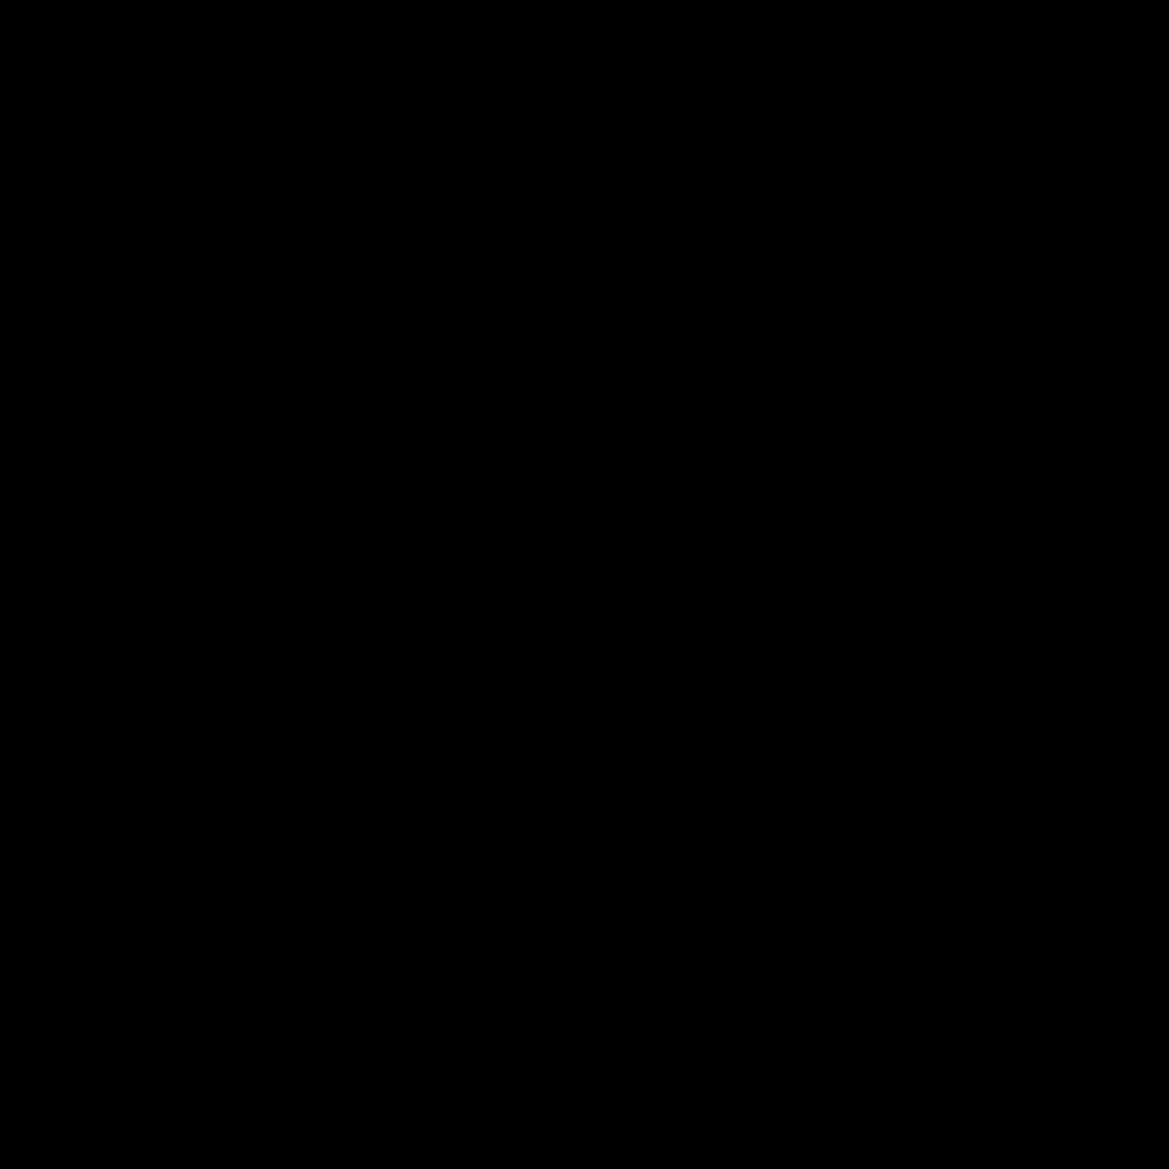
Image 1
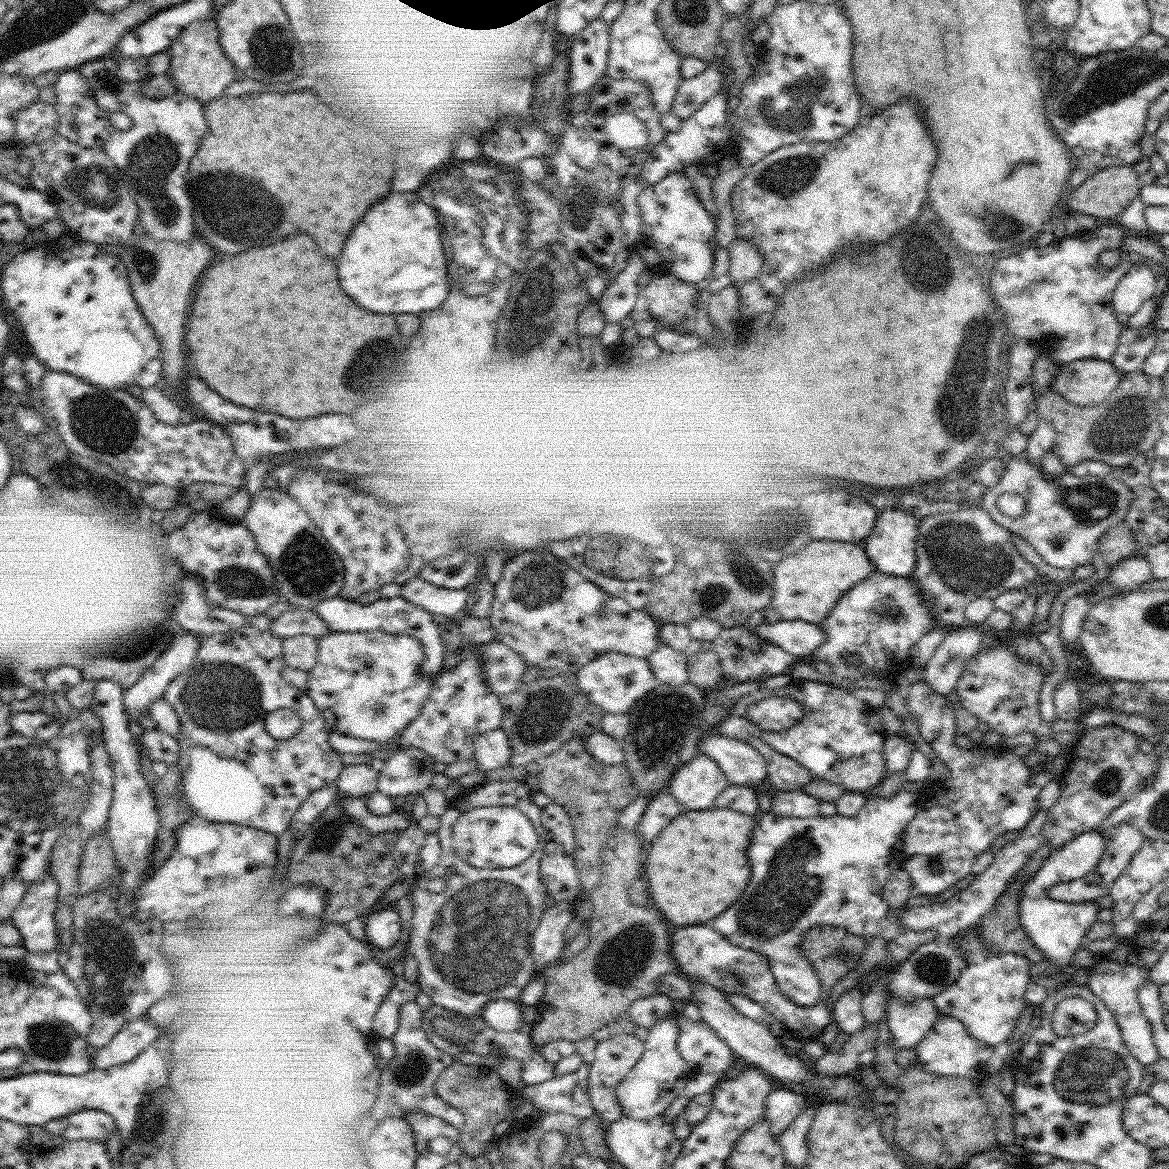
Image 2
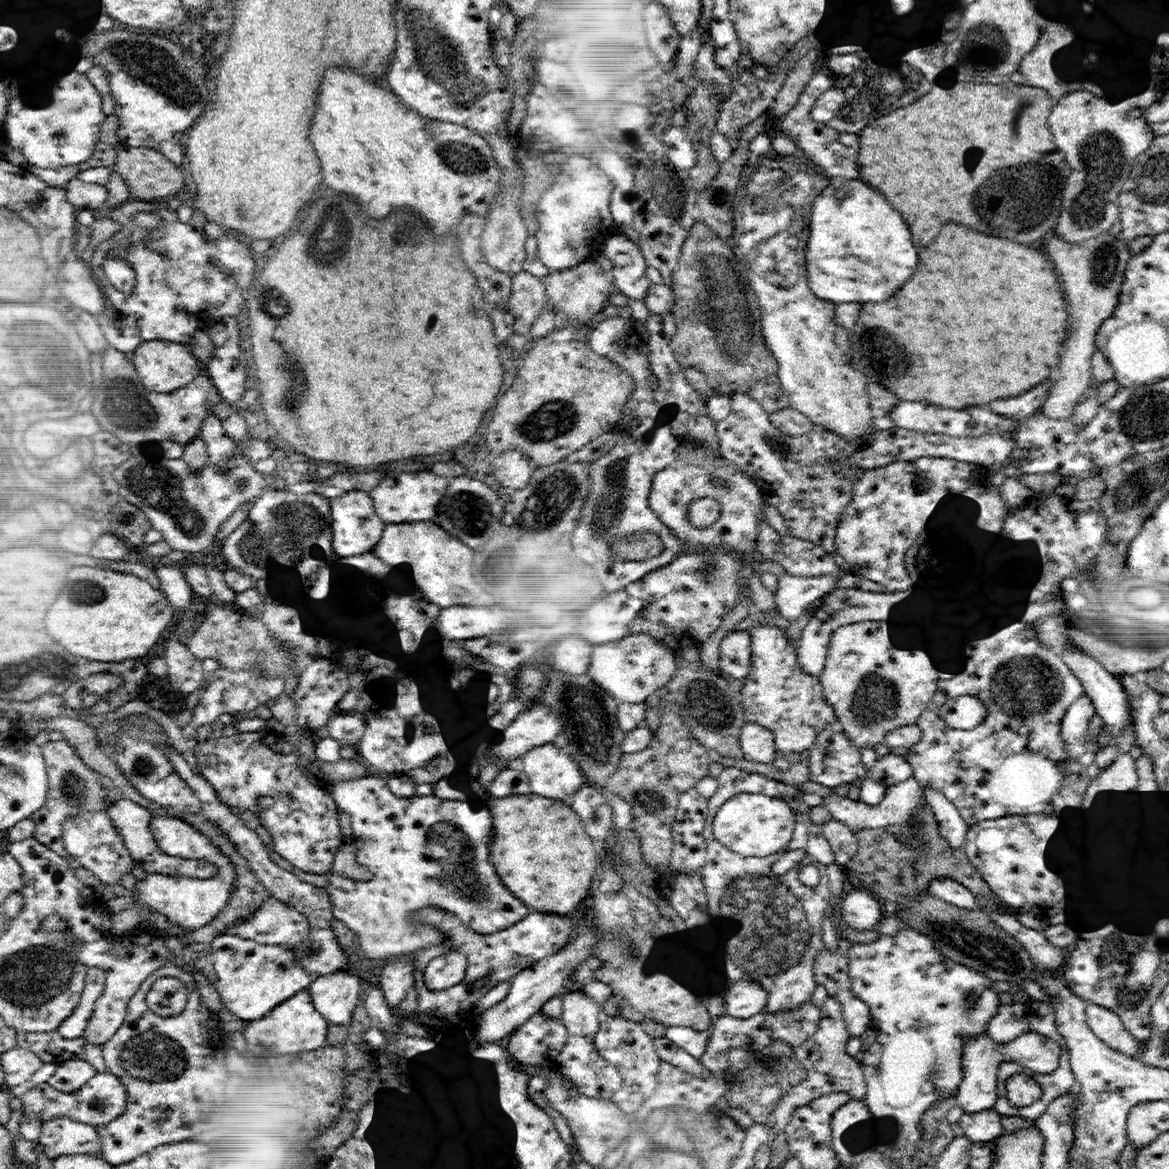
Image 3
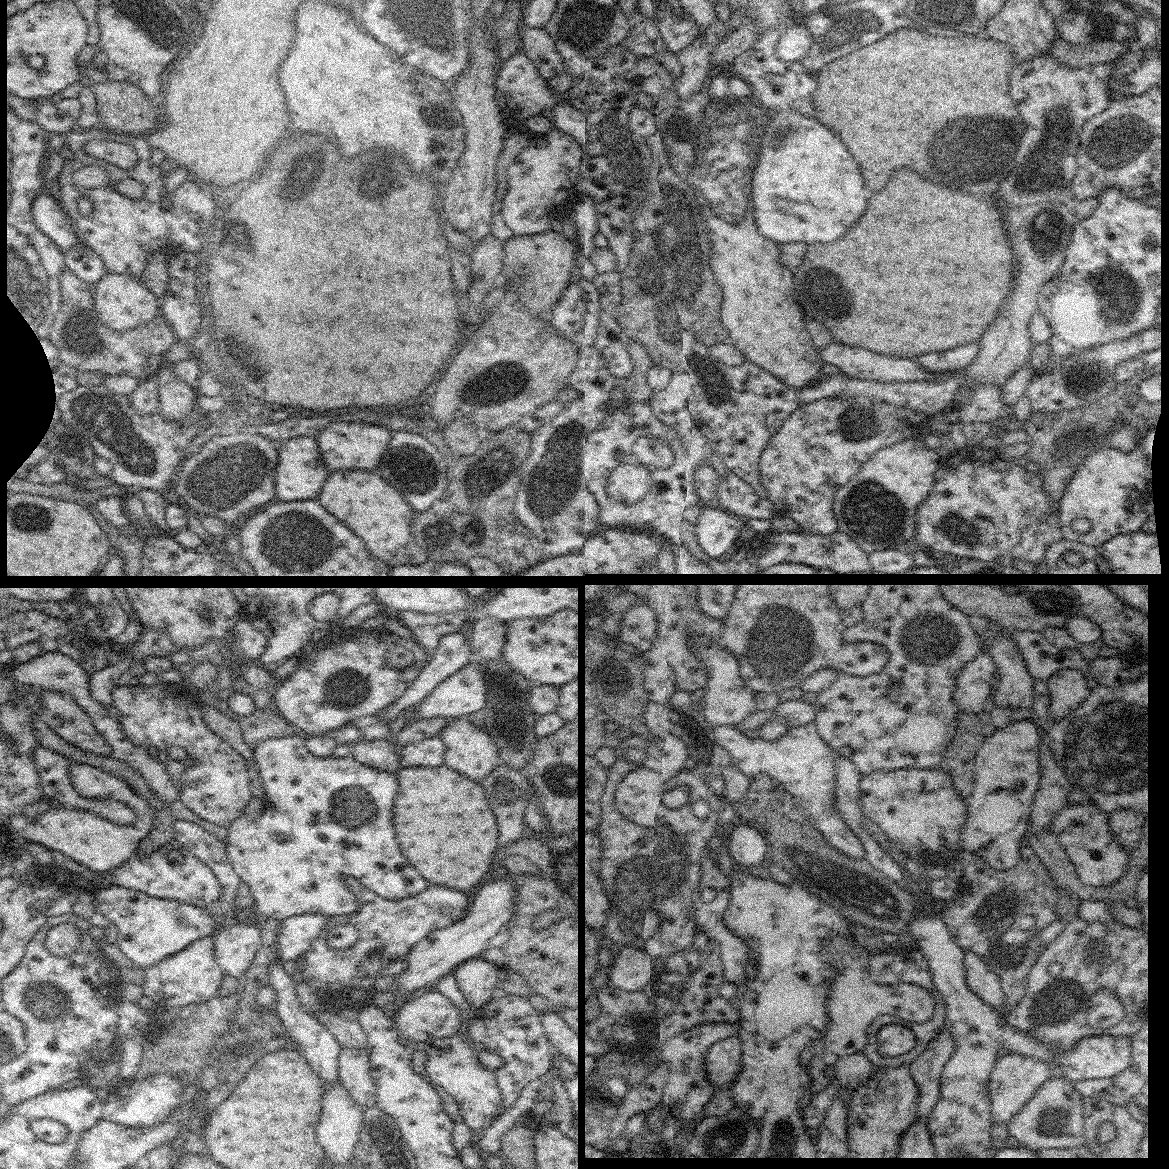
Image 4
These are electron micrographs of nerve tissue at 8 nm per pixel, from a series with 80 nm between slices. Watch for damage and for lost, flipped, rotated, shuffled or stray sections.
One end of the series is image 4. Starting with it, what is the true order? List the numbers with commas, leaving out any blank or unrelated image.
4, 3, 2

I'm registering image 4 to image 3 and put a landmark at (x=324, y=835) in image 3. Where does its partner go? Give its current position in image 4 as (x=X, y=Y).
(x=234, y=792)

